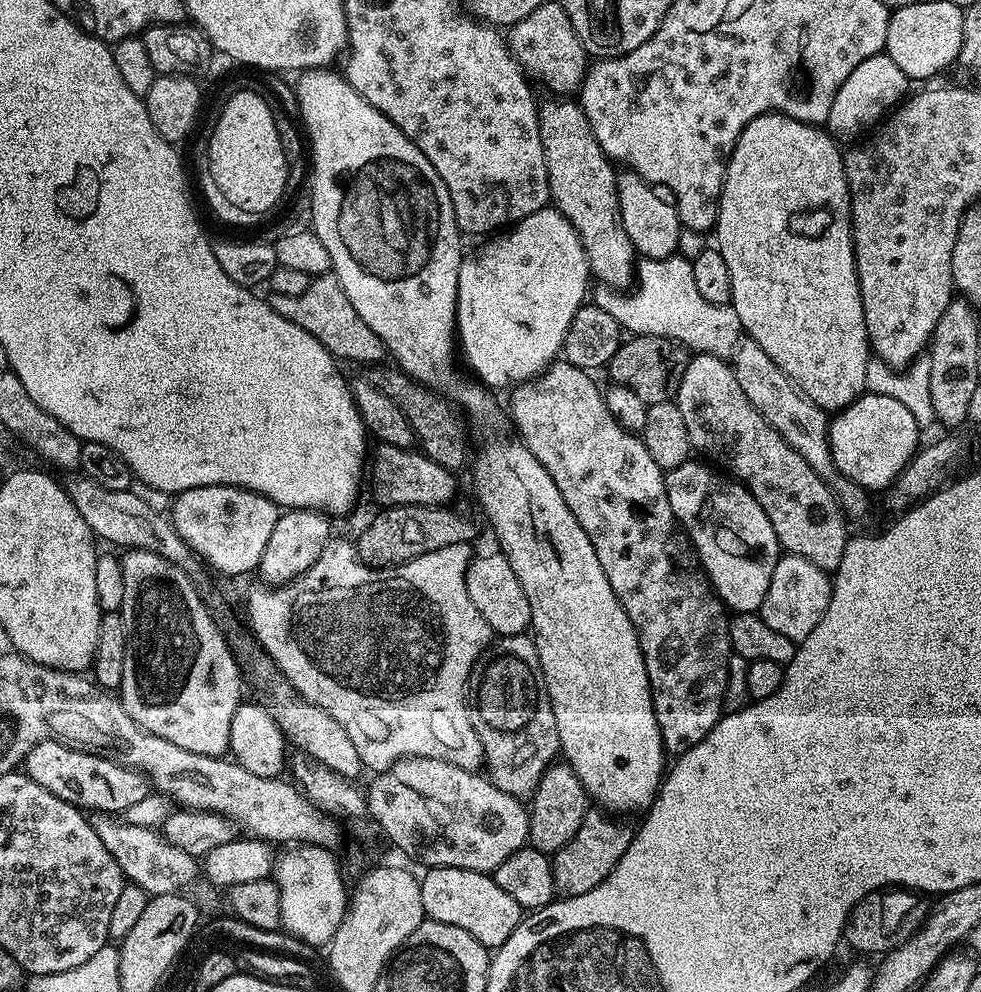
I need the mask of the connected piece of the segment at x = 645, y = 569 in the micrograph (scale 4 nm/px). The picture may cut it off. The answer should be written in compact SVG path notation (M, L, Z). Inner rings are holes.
M563 358L549 363L534 379L525 380L524 383L517 384L511 389L512 420L516 423L517 430L520 431L519 439L528 447L530 454L534 454L534 458L538 458L538 462L542 462L542 466L548 471L550 478L554 478L558 490L562 490L562 498L566 498L566 506L570 506L574 518L578 518L578 526L582 526L582 530L586 530L586 534L598 554L598 562L602 562L602 570L606 574L622 610L626 610L626 614L638 634L638 642L646 662L646 674L652 687L652 705L654 714L658 718L658 730L662 734L665 753L679 754L698 746L698 742L702 742L702 738L706 738L706 734L710 734L710 730L714 730L714 726L720 721L721 716L725 715L723 700L727 690L728 658L733 655L728 633L730 616L724 605L720 603L720 599L716 597L716 591L708 583L708 577L705 576L704 569L700 567L688 537L678 534L676 515L670 510L670 498L666 494L664 485L665 470L654 462L643 439L635 432L625 432L623 426L614 418L614 414L610 414L610 410L606 410L603 391L599 387L596 389L595 382L588 376L591 375L585 369L576 368Z

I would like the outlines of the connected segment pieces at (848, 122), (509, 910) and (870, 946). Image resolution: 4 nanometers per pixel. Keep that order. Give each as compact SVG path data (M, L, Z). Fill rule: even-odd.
M886 54L866 58L866 62L858 62L854 70L850 70L850 78L842 82L838 94L834 98L834 106L830 106L830 114L826 128L837 141L855 141L863 137L869 130L875 129L909 95L910 78Z
M428 868L424 874L419 877L422 890L422 906L424 915L429 920L437 920L450 926L458 926L458 930L466 930L480 945L489 950L495 950L514 934L514 930L519 928L522 919L522 910L502 886L489 873L475 872L474 870L462 870L461 868Z
M899 886L871 892L869 896L862 898L862 902L853 906L848 923L844 925L843 943L849 944L856 952L892 952L920 929L924 917L930 911L929 905L924 905L924 900L923 895Z

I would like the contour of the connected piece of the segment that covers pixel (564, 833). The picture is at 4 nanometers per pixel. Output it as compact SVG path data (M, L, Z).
M566 762L552 763L542 774L535 792L530 797L528 839L531 847L545 854L555 854L574 838L574 834L578 834L582 818L586 818L589 810L590 797L578 774L574 774L574 770Z

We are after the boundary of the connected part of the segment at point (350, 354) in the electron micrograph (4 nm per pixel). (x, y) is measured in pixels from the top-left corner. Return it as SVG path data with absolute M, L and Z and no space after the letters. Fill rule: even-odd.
M334 274L311 277L302 294L272 292L267 302L275 312L282 314L282 318L302 326L306 334L314 334L314 338L318 338L318 342L322 342L322 346L326 346L337 361L349 360L352 364L376 366L386 356L382 338L378 338L378 334L374 334L374 330L370 330L370 326L358 318L358 310L354 310L350 298L346 298L346 290L342 290L342 282Z

